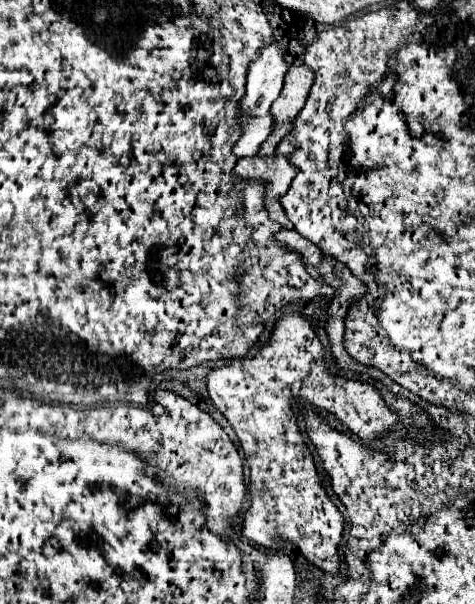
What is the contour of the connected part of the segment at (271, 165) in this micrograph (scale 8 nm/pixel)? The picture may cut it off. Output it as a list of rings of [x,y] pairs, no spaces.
[[[247,156],[241,158],[235,166],[235,176],[239,178],[263,178],[269,180],[265,194],[265,208],[269,218],[279,222],[283,228],[293,228],[285,210],[281,208],[281,198],[291,186],[291,180],[297,174],[297,166],[289,162],[287,156]]]

